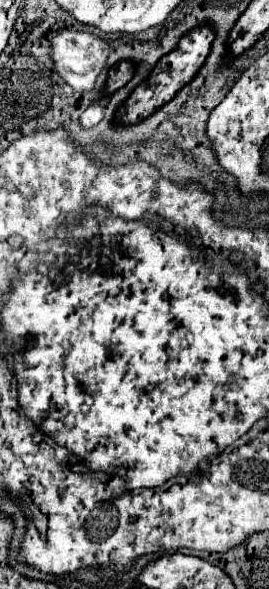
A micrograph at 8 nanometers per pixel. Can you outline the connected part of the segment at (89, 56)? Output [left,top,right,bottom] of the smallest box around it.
[50,30,110,92]

